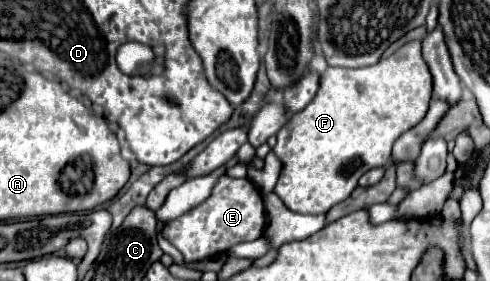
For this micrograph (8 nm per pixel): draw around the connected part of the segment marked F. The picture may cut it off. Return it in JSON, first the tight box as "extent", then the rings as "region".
{"extent":[274,40,432,214],"region":[[[412,40],[408,44],[404,44],[402,48],[398,48],[392,56],[388,58],[382,58],[378,64],[374,66],[366,66],[366,68],[328,68],[322,76],[320,76],[320,90],[316,94],[316,98],[300,112],[292,114],[292,118],[284,124],[284,128],[278,132],[278,144],[274,146],[274,154],[276,158],[280,158],[282,162],[282,170],[280,170],[280,178],[278,178],[278,184],[274,188],[274,192],[280,196],[280,200],[294,212],[300,212],[300,214],[324,214],[328,212],[334,204],[346,200],[352,190],[358,186],[358,178],[368,172],[370,168],[374,166],[386,166],[390,156],[392,156],[392,146],[394,142],[400,138],[402,132],[410,130],[412,126],[416,126],[428,112],[428,104],[430,104],[430,92],[432,92],[432,76],[428,72],[428,66],[424,64],[422,60],[422,54],[420,54],[420,40]]]}

